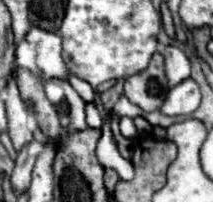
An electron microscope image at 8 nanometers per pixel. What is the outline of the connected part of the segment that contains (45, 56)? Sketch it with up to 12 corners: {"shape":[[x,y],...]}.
{"shape":[[31,26],[25,40],[35,46],[47,80],[67,78],[61,36]]}

